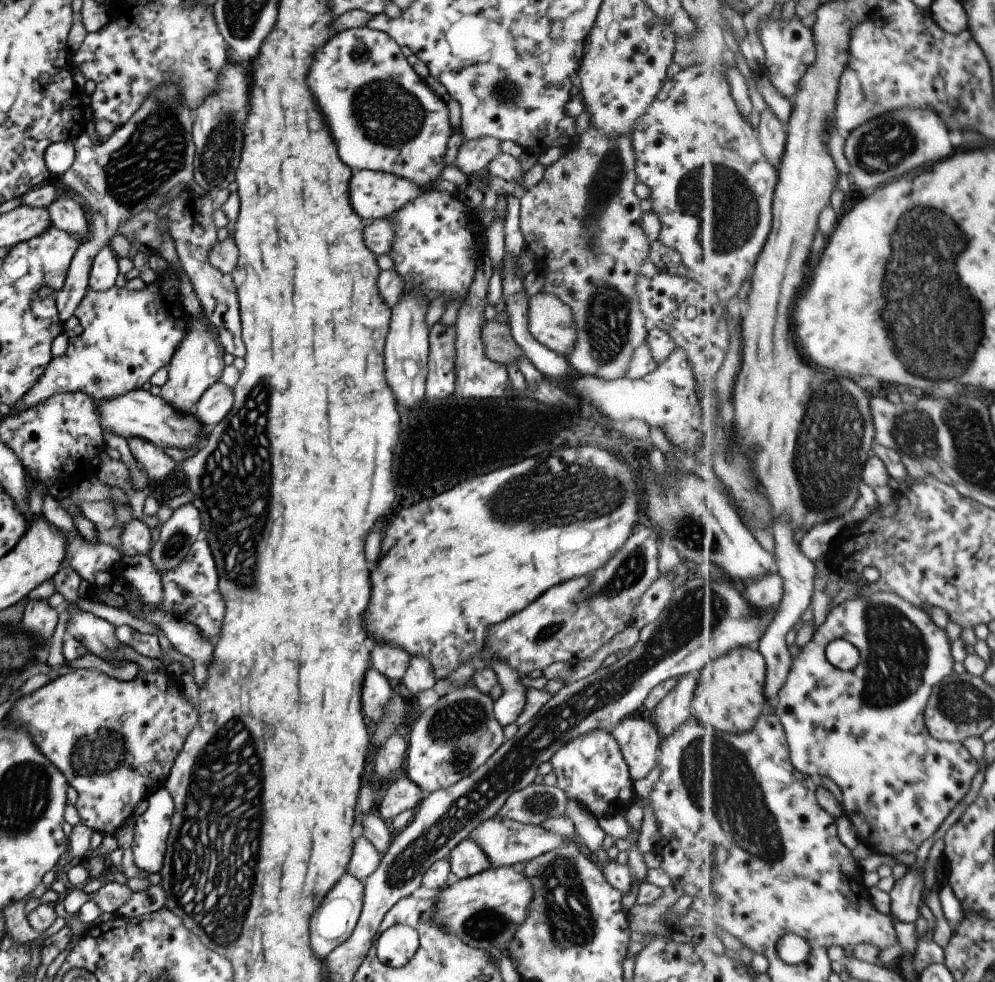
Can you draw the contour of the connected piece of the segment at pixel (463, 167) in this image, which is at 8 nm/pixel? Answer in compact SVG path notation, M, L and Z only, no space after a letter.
M492 137L466 140L457 150L453 163L466 176L480 172L501 152L498 144L499 141Z

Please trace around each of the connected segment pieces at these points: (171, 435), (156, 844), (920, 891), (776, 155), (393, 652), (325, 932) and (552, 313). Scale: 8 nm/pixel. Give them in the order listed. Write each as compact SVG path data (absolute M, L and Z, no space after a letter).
M134 389L130 392L124 393L123 395L112 397L111 399L104 400L95 403L96 416L98 417L100 430L108 430L113 432L117 436L124 439L140 439L157 446L159 449L163 448L176 448L176 449L188 449L196 445L196 442L200 439L201 435L207 436L207 428L197 422L193 414L185 417L179 415L176 411L171 409L158 395L151 396L151 394L142 389Z
M165 788L147 798L147 810L133 817L133 861L142 873L157 873L166 850L167 832L174 805Z
M910 868L903 879L895 880L894 887L889 893L891 899L890 914L903 924L903 920L917 922L921 918L919 904L924 900L926 888L926 873L924 870Z
M770 109L761 114L758 130L760 132L760 142L767 159L779 168L779 162L782 163L786 152L788 134L785 134L783 124L775 116L773 110Z
M375 642L371 650L371 666L389 680L401 680L408 666L410 655L387 642Z
M344 873L339 881L325 894L323 902L313 910L309 918L309 946L319 960L342 944L353 931L357 923L362 906L363 880L355 879L352 875Z
M540 290L528 298L527 331L542 346L559 354L565 360L575 341L572 313L555 296Z

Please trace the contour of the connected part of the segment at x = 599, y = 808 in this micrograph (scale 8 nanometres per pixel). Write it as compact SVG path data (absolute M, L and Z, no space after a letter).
M606 731L589 732L587 735L575 738L571 743L559 748L548 762L552 767L551 772L557 778L556 787L565 794L567 800L574 799L593 818L625 815L632 806L635 795L632 780L615 740Z

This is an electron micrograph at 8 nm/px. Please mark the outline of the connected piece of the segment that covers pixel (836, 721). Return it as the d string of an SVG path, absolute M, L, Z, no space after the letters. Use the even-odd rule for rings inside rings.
M881 592L881 593L874 593L872 596L869 597L861 597L856 596L850 599L847 599L842 604L839 604L835 606L829 612L826 620L824 623L816 630L813 638L805 644L803 648L800 650L800 654L794 659L793 667L791 670L791 673L788 677L788 682L786 683L786 686L780 691L779 695L779 702L773 710L773 712L776 714L776 716L781 720L781 723L783 724L784 730L786 731L787 741L790 745L790 756L792 764L795 766L796 770L799 770L803 774L803 777L811 777L816 778L816 776L824 776L828 777L839 787L841 790L842 796L843 796L843 802L842 807L844 808L845 816L852 822L852 825L854 826L854 830L857 832L857 836L861 842L865 842L865 844L872 848L873 852L876 852L877 854L881 855L892 855L896 852L903 852L903 851L909 851L911 853L915 853L916 850L919 850L921 848L921 844L923 842L927 842L939 828L941 828L941 824L947 820L947 817L951 812L953 812L953 808L967 796L967 792L969 792L969 788L971 788L971 782L973 782L973 778L975 778L975 774L979 772L979 764L977 764L977 760L969 754L969 750L963 746L961 742L957 743L954 741L939 741L933 738L933 736L929 733L929 730L926 726L925 721L925 714L926 709L928 706L928 701L930 700L932 689L939 684L939 682L942 682L947 676L951 676L951 674L954 674L953 672L953 656L951 656L951 643L949 643L949 640L947 640L947 634L945 634L945 630L943 628L939 628L939 626L936 626L933 623L933 620L931 619L931 616L926 612L925 609L918 608L917 606L914 606L913 604L910 604L909 602L906 602L905 600L902 600L897 594L889 593L889 592ZM835 640L847 640L848 642L851 642L862 654L862 662L854 669L849 671L841 671L839 668L836 668L829 662L827 659L827 648L829 647L829 644L831 642L834 642Z

